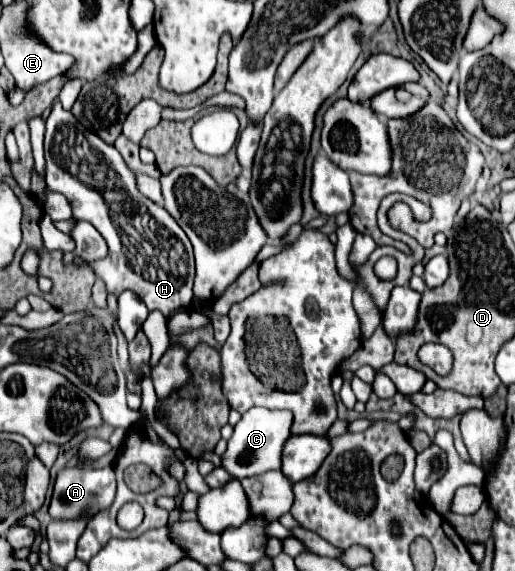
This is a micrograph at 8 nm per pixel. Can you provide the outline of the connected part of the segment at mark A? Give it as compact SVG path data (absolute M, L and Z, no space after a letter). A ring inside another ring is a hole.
M78 468L60 470L58 476L56 476L56 482L54 482L54 492L52 492L52 500L50 500L50 516L58 518L58 520L60 518L62 520L78 518L82 514L94 516L98 510L112 504L114 492L116 492L116 478L114 478L112 468L102 468L102 470L78 470Z

